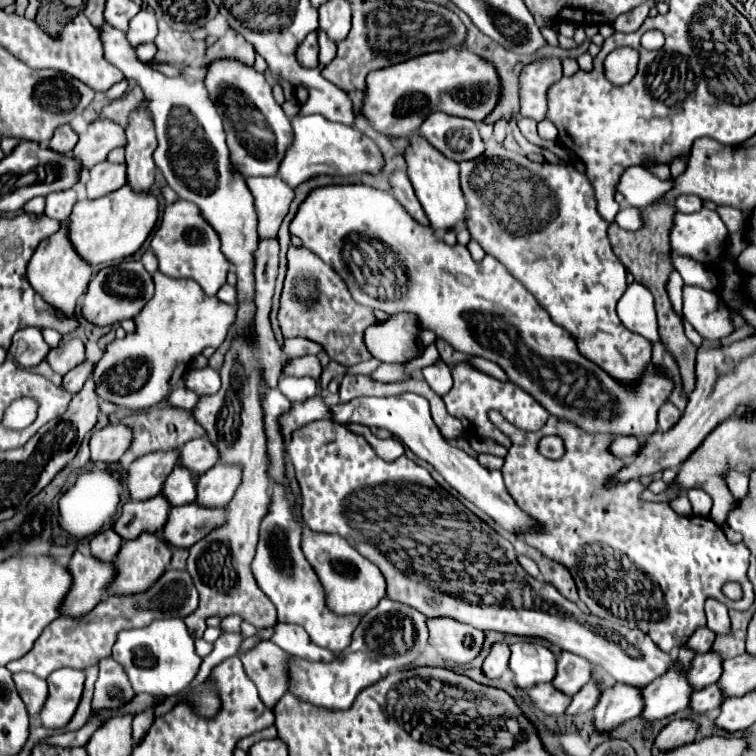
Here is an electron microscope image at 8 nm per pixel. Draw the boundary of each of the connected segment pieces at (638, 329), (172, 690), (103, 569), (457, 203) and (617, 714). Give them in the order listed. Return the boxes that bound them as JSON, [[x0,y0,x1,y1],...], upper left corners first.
[[618,283,660,343],[112,619,200,695],[58,549,114,619],[404,133,466,231],[592,685,640,733]]

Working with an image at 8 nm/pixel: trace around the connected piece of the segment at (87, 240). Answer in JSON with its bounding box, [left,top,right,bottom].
[66,185,158,267]

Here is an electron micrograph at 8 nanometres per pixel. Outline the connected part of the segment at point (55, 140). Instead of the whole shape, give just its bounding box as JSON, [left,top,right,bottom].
[48,125,78,153]

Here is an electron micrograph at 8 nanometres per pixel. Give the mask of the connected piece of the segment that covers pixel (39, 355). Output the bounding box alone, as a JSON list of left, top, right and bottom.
[8,327,50,367]

